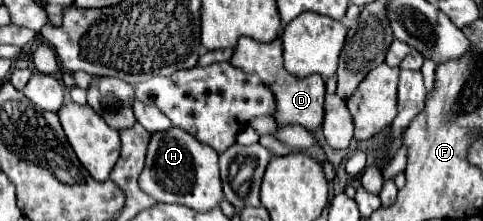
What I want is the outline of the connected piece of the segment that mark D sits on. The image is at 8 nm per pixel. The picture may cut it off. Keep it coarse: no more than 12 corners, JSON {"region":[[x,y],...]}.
{"region":[[241,37],[231,65],[273,91],[279,125],[315,131],[323,79],[285,73],[279,37]]}

